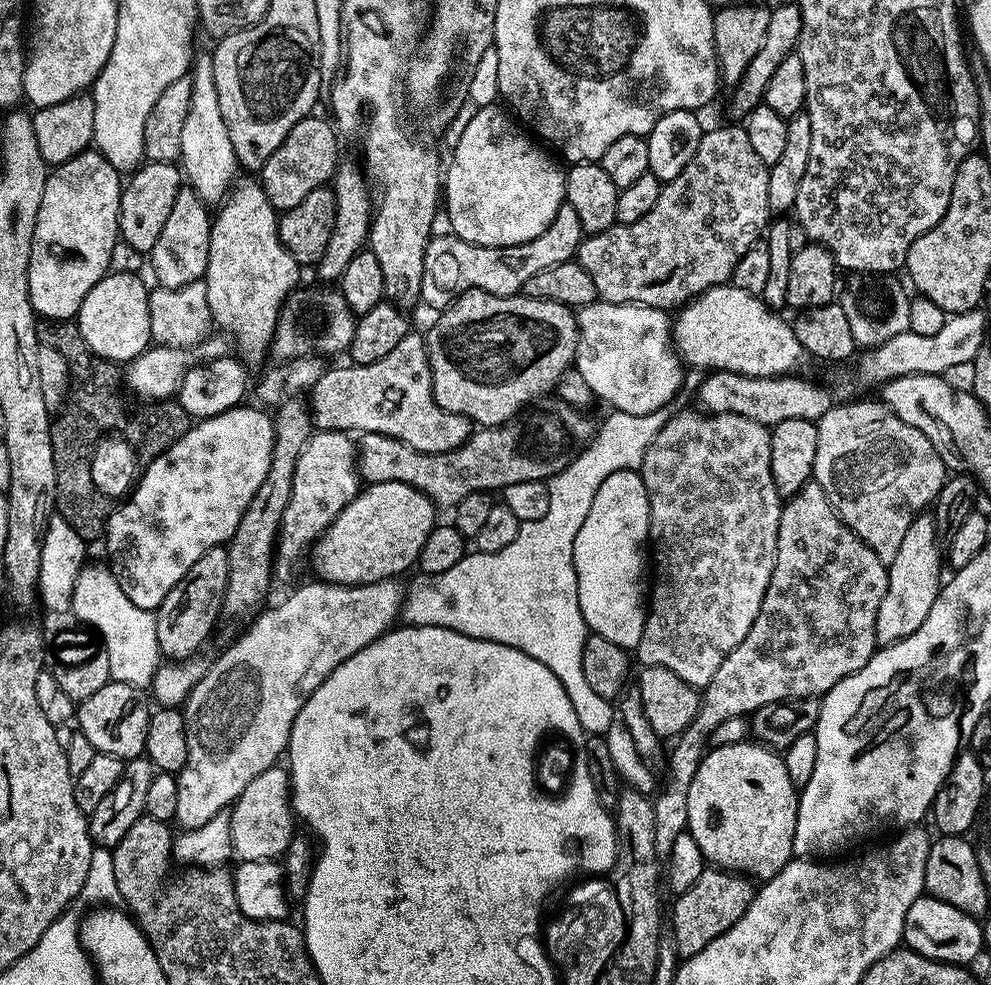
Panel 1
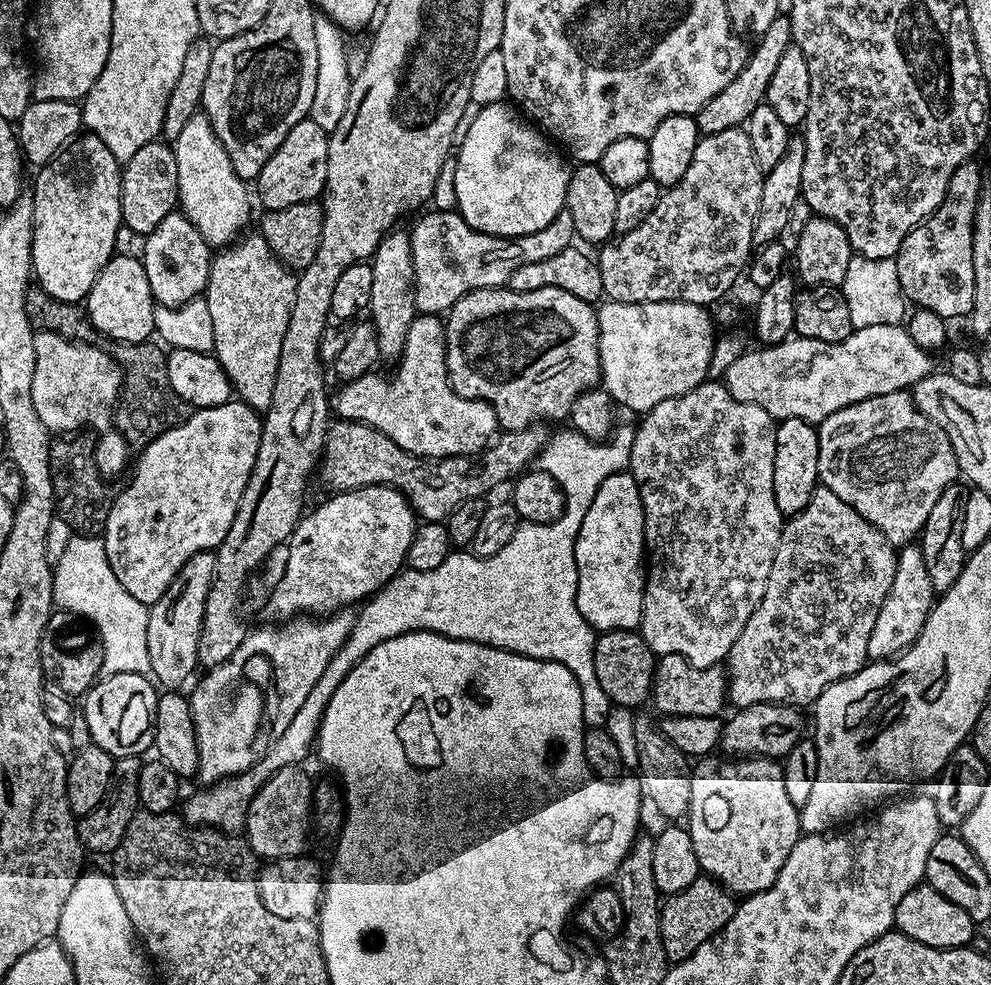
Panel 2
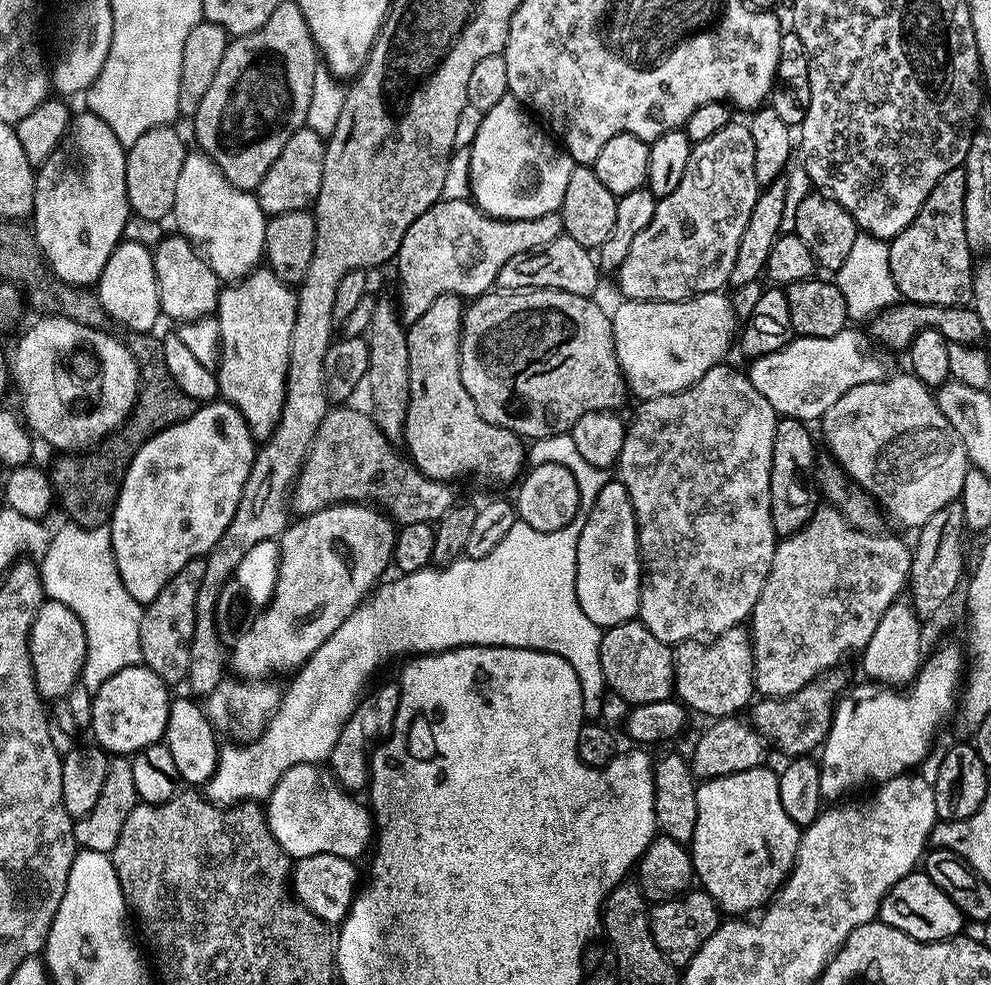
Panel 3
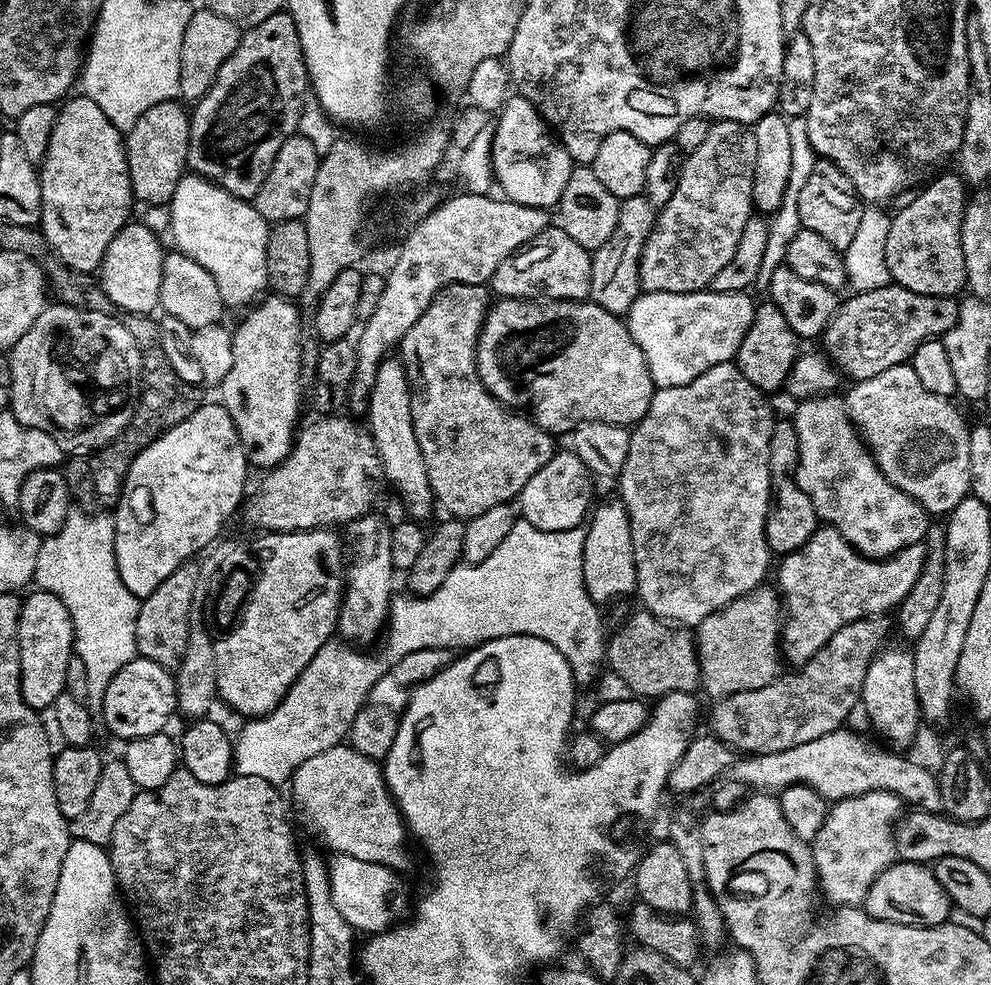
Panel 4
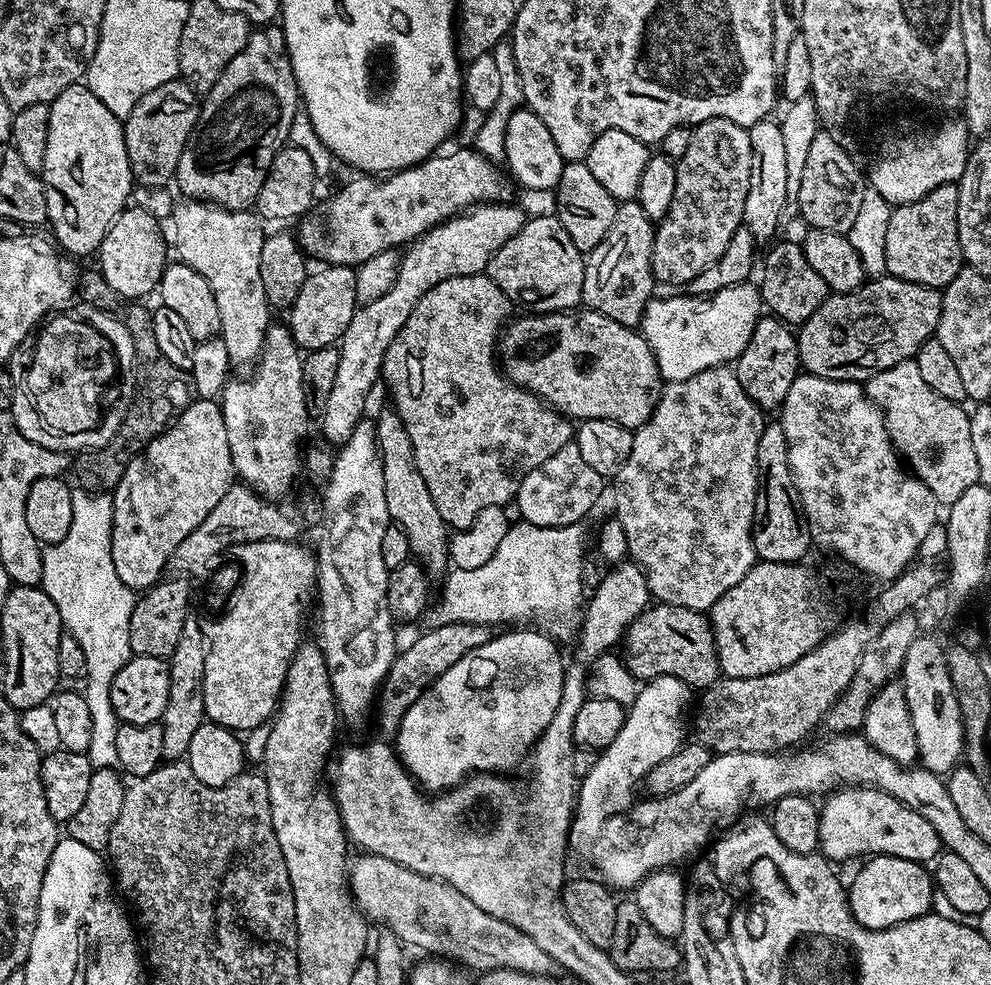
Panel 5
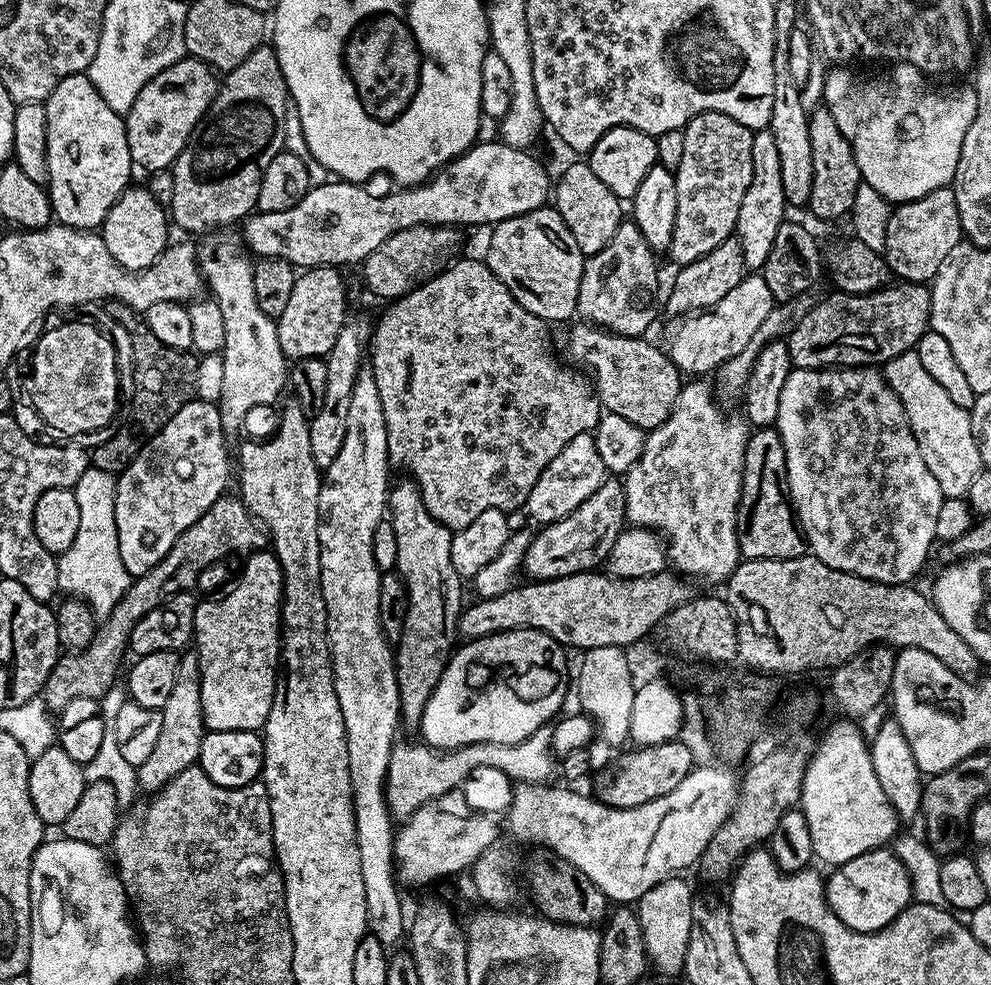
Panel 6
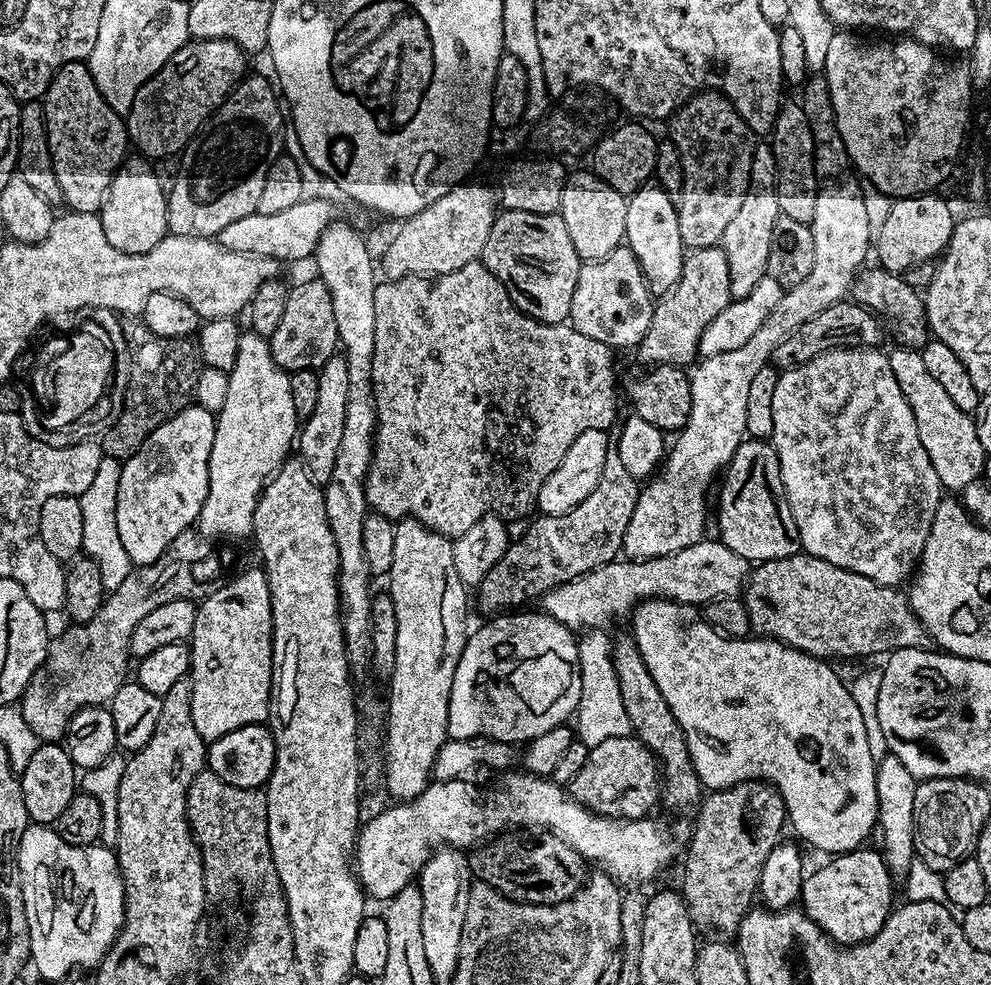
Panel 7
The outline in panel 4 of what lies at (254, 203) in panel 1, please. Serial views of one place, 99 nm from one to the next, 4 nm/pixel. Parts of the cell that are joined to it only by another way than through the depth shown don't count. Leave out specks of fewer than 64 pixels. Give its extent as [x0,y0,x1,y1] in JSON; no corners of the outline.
[218,294,302,470]

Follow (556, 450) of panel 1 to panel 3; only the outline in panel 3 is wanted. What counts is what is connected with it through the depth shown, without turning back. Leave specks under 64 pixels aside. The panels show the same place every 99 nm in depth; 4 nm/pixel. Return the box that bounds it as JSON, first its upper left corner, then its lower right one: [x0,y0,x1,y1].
[290,406,458,525]

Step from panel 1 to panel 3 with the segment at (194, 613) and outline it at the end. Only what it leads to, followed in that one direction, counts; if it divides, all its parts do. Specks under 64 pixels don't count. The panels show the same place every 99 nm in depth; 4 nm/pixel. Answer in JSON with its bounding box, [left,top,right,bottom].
[140,558,206,685]

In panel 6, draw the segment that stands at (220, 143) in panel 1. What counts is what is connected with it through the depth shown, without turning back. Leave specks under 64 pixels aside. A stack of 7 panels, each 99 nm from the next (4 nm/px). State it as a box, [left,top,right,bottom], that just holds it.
[198,234,290,433]

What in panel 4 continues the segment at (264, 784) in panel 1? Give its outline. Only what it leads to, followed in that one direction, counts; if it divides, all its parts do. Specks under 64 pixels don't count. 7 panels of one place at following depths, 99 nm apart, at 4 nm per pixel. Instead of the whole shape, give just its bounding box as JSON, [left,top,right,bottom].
[290,742,412,874]

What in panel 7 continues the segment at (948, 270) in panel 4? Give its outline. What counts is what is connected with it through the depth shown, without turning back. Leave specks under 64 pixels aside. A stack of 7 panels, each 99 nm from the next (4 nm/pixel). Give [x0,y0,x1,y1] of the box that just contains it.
[874,190,957,274]

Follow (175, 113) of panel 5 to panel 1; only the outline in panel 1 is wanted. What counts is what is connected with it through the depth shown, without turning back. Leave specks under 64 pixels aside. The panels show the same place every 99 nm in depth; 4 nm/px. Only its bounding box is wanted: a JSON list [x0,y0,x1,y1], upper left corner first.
[119,160,182,253]

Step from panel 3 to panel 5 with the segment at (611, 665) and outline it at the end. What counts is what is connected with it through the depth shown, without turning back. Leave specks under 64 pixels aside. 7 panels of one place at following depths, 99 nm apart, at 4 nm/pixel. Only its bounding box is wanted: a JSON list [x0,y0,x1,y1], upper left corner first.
[623,602,722,690]

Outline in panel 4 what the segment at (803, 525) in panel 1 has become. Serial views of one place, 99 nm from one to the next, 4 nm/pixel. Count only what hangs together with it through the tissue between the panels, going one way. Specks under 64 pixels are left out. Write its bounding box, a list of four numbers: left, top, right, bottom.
[775,526,928,666]

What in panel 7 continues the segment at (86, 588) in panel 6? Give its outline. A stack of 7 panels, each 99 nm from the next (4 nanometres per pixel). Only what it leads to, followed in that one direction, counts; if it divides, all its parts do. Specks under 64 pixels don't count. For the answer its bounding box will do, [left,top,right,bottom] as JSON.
[80,455,134,590]

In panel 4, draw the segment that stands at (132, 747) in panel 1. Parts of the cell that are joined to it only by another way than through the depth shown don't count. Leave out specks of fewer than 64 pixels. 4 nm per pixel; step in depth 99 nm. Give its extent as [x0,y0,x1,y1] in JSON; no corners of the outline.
[99,658,176,742]

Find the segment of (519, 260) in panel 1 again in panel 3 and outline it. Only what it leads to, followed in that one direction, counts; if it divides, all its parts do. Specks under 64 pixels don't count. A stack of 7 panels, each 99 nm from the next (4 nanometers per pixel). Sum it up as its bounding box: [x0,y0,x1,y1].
[394,199,564,325]

